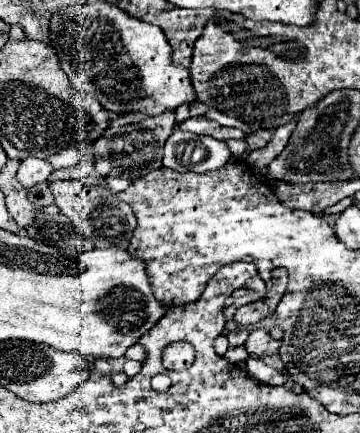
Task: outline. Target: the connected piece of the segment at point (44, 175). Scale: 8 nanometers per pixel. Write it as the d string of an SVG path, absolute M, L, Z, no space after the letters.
M28 157L24 161L20 161L20 167L18 167L18 173L16 173L16 179L26 187L34 187L36 183L42 183L50 177L52 173L52 165L44 159L36 159L36 157Z

